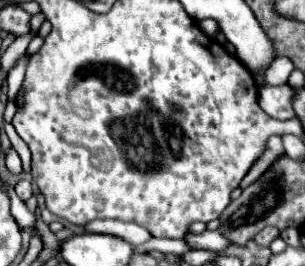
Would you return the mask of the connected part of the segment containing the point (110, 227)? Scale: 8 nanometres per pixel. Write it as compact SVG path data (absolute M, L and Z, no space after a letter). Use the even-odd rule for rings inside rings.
M94 221L86 225L86 231L114 235L128 241L130 245L144 245L152 237L148 229L134 223L120 223L120 221Z

